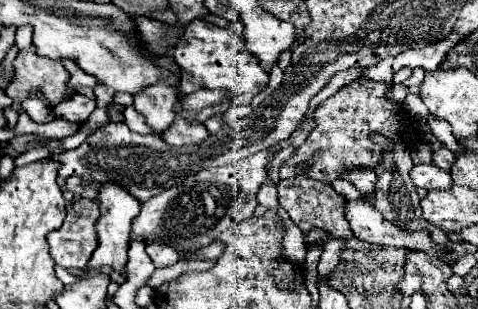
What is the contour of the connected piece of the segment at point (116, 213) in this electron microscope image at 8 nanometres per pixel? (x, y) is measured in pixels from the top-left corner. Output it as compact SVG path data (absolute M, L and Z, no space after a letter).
M102 185L100 187L100 217L96 221L96 235L98 235L98 249L92 253L88 267L110 267L116 273L126 275L128 263L128 235L132 229L134 217L140 213L140 201L136 201L126 189L116 185Z

